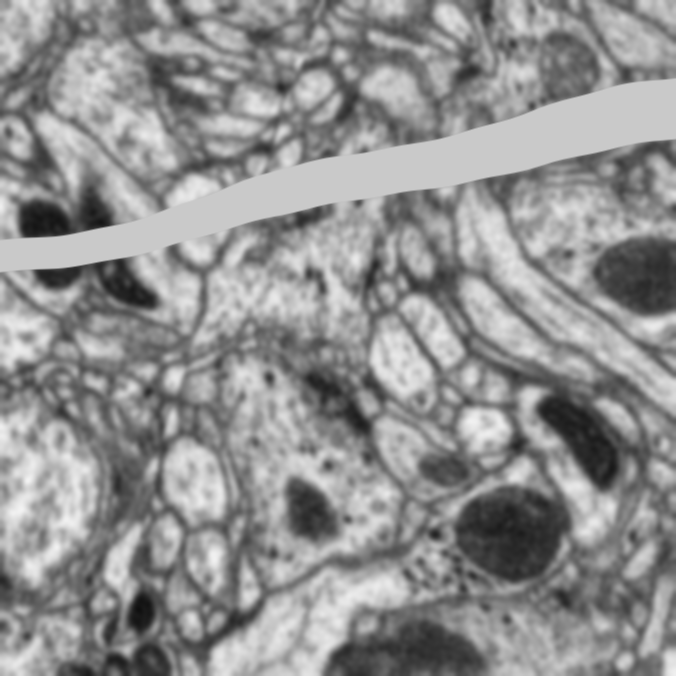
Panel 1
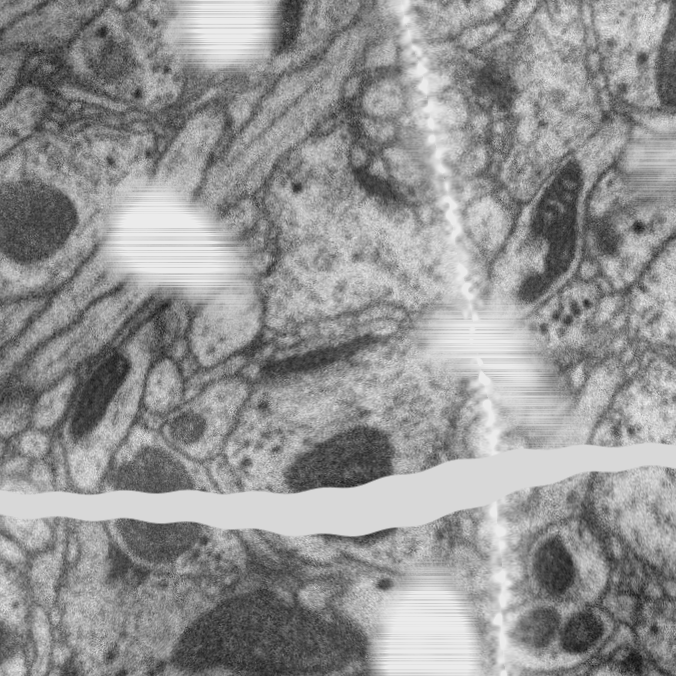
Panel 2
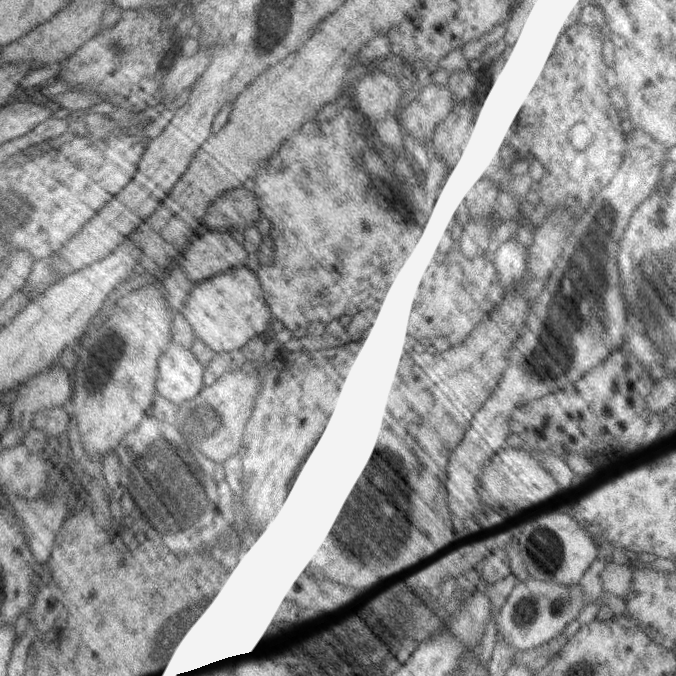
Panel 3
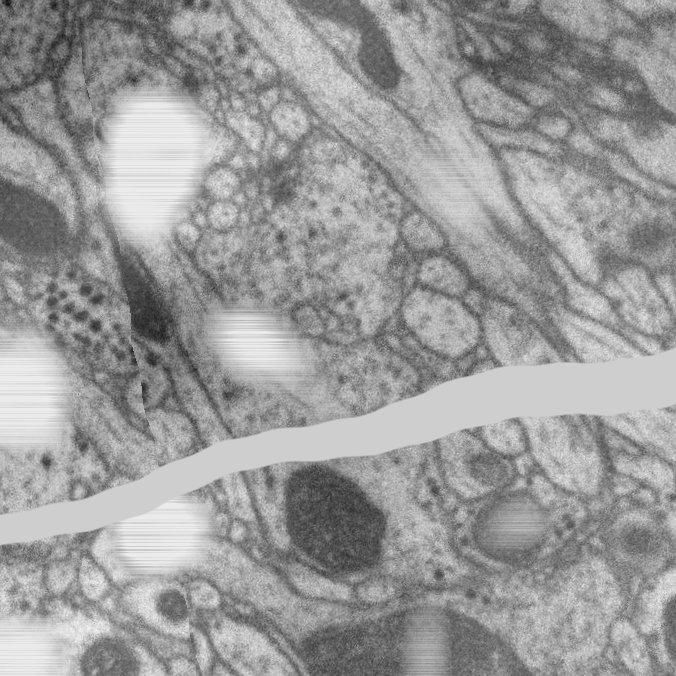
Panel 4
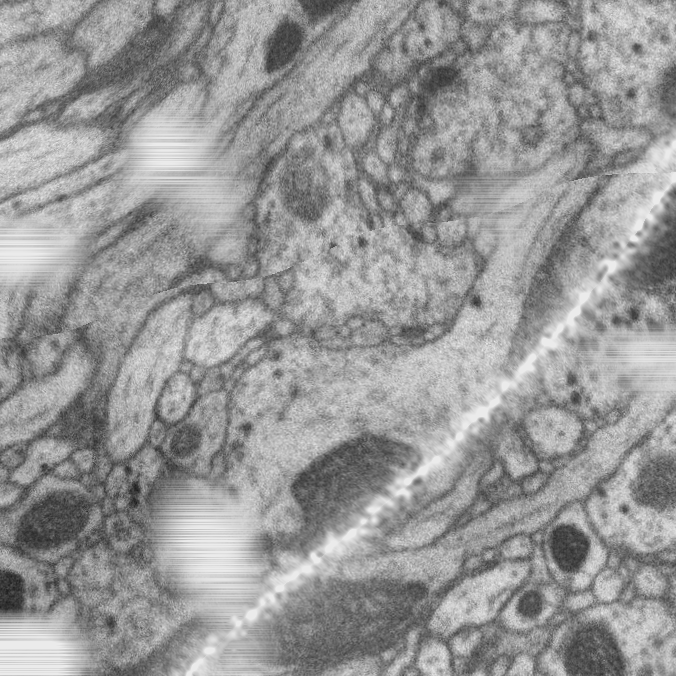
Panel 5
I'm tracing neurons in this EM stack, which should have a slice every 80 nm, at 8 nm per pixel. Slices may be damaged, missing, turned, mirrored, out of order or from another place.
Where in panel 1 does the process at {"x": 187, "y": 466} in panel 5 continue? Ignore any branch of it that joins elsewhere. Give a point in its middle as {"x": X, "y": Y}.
{"x": 429, "y": 473}

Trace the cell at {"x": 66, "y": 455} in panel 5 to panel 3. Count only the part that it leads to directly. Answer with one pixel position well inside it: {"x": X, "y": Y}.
{"x": 55, "y": 389}

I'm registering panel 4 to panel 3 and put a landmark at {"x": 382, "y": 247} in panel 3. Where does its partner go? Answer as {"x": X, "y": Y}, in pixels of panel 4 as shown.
{"x": 305, "y": 229}

